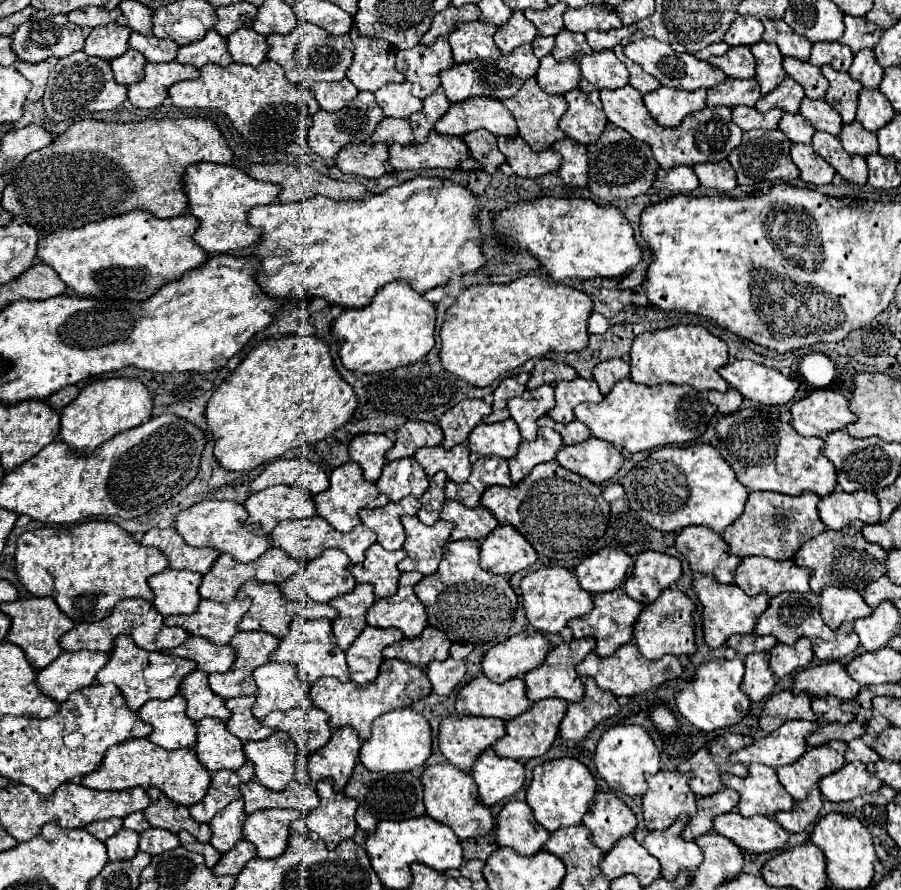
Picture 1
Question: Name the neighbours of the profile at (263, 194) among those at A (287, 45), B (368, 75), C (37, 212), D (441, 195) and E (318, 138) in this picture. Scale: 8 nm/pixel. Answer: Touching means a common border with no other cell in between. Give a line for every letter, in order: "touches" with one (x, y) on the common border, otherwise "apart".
A: apart
B: apart
C: touches (184, 173)
D: touches (254, 225)
E: apart

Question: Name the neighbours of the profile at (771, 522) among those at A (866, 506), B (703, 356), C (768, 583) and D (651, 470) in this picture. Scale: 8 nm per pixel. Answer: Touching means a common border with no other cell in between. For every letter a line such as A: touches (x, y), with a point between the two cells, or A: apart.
A: touches (818, 515)
B: apart
C: touches (767, 557)
D: touches (739, 516)

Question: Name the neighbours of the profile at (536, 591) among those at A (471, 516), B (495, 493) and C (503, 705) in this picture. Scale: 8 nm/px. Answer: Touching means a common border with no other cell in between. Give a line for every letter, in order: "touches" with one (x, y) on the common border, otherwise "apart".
A: apart
B: touches (561, 567)
C: apart

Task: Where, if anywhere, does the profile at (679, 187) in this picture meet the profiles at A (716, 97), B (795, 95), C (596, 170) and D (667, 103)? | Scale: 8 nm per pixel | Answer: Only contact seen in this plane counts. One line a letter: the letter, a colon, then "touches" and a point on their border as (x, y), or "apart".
A: apart
B: apart
C: touches (656, 177)
D: apart

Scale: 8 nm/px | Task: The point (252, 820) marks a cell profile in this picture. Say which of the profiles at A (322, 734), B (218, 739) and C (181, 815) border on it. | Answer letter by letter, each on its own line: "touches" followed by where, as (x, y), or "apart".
A: apart
B: apart
C: apart

